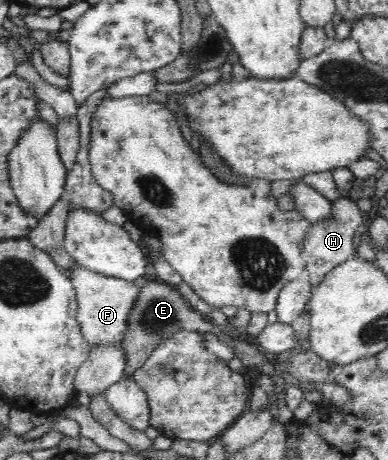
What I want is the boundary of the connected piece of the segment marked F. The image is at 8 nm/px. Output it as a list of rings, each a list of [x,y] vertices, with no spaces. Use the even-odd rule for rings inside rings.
[[[72,256],[71,261],[71,268],[68,270],[77,297],[75,319],[81,327],[83,339],[89,343],[91,349],[101,345],[121,345],[128,331],[129,315],[141,294],[141,287],[135,286],[131,280],[93,272],[79,265]]]

